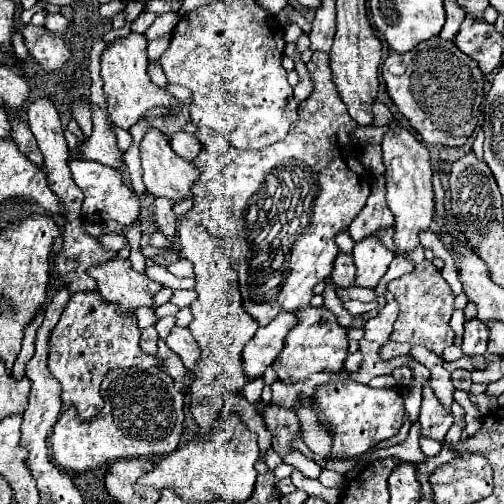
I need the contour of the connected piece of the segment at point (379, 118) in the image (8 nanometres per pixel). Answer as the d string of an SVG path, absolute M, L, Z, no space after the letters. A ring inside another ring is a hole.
M380 100L372 102L372 114L374 114L372 126L384 126L384 124L388 124L388 122L394 120L394 114L390 112L390 108L386 104L382 104Z

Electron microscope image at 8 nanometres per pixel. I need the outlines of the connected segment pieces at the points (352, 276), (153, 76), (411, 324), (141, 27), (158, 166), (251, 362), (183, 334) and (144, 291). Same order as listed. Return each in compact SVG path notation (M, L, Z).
M340 252L338 258L336 258L334 272L332 272L330 276L332 276L334 284L340 286L340 288L350 288L350 286L354 286L354 280L356 280L356 266L354 266L352 256Z
M149 60L147 71L150 79L157 86L162 88L162 86L166 86L168 84L168 81L163 73L160 63L153 63Z
M422 260L416 264L414 272L404 274L398 280L392 280L388 284L388 290L396 296L400 304L400 316L394 322L394 330L390 334L390 340L396 342L410 342L420 344L434 354L442 356L442 350L446 346L452 346L454 332L450 328L450 316L454 312L454 292L450 290L450 284L442 278L442 272L428 260Z
M143 11L131 25L131 30L144 34L146 29L155 21L157 15L155 13Z
M148 128L146 130L146 136L140 142L140 156L142 156L144 184L146 184L146 190L152 196L164 196L164 198L172 198L176 202L180 202L184 198L190 198L190 186L198 178L198 170L196 170L194 162L178 156L172 150L170 140L158 128Z
M280 312L268 326L258 328L254 338L242 350L244 372L250 380L264 376L266 366L280 354L286 334L296 326L296 322L296 312Z
M174 326L174 330L170 332L170 336L166 338L166 344L172 352L176 352L180 356L180 360L184 362L184 366L194 374L196 372L196 364L200 358L200 348L196 344L196 340L192 338L188 328L178 328Z
M120 256L90 266L88 274L98 282L102 298L118 302L122 312L134 312L138 306L152 306L152 296L162 288L146 274L134 272L130 260Z

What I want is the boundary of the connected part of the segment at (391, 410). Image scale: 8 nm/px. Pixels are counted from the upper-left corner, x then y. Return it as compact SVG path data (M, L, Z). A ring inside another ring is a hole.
M352 380L328 382L316 390L312 400L320 408L320 424L330 424L334 428L332 460L364 454L376 442L398 434L404 422L404 396L400 388L376 390Z

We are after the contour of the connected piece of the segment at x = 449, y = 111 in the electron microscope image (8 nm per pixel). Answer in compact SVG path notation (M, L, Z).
M434 36L404 54L390 52L382 76L398 110L428 144L462 146L480 124L484 74L478 62L468 58L452 40Z

